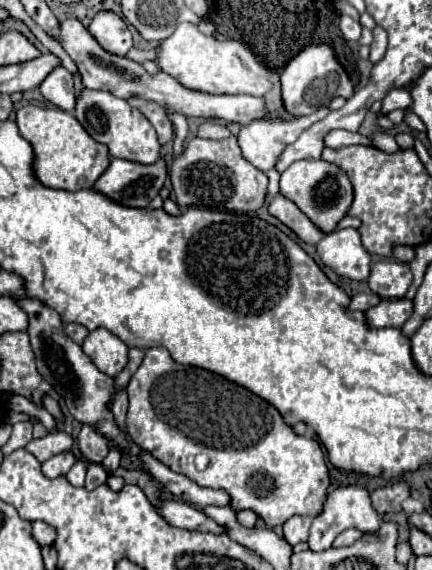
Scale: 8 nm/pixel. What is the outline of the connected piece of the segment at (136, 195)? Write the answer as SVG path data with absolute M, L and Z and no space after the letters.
M113 158L93 188L123 206L147 208L163 188L165 180L167 164L163 158L153 164Z

